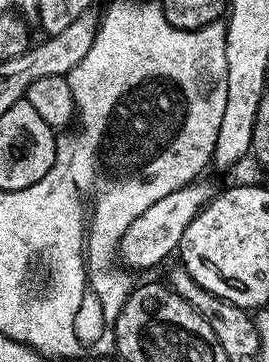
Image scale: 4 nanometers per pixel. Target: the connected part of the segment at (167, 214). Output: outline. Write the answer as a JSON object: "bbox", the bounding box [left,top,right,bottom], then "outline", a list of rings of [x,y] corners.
{"bbox":[117,181,213,271],"outline":[[[196,181],[161,197],[161,201],[153,201],[153,205],[149,205],[149,209],[145,209],[145,213],[141,213],[141,217],[137,217],[137,221],[133,221],[133,225],[129,225],[129,229],[125,229],[121,237],[117,255],[122,266],[147,271],[150,267],[157,266],[166,255],[174,256],[189,221],[197,217],[197,213],[209,202],[212,195],[213,191],[203,181]]]}

